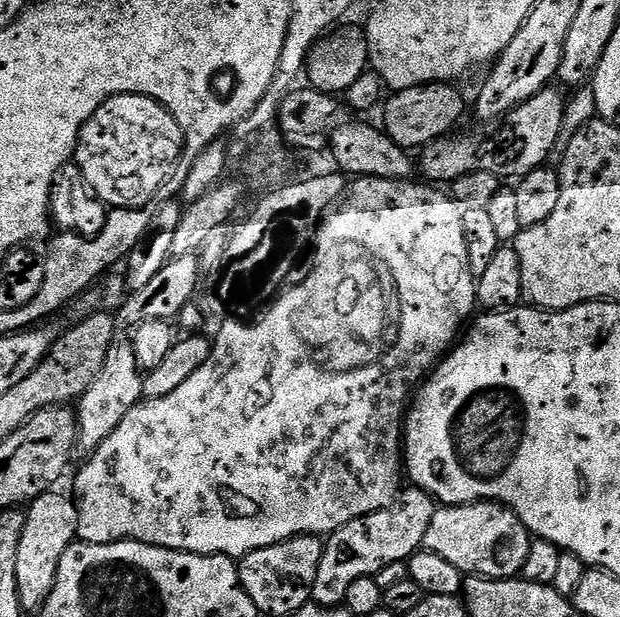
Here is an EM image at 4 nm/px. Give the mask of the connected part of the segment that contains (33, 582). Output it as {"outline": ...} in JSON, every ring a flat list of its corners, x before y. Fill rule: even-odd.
{"outline":[[51,490,41,492,35,500,29,501,25,514,24,530,16,546,18,591,22,594,35,592,42,598,52,590,64,550,78,540,78,505,69,495,61,496,58,490]]}

